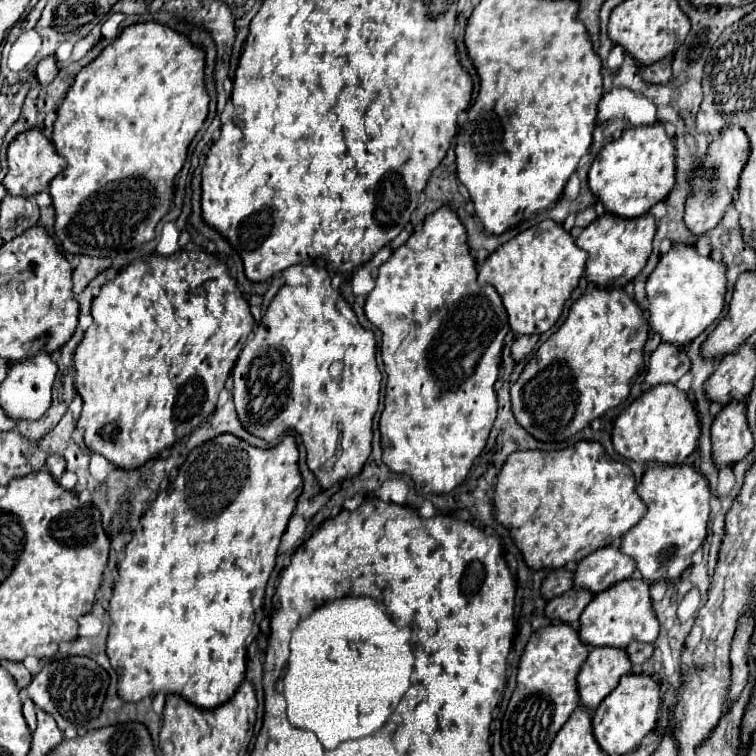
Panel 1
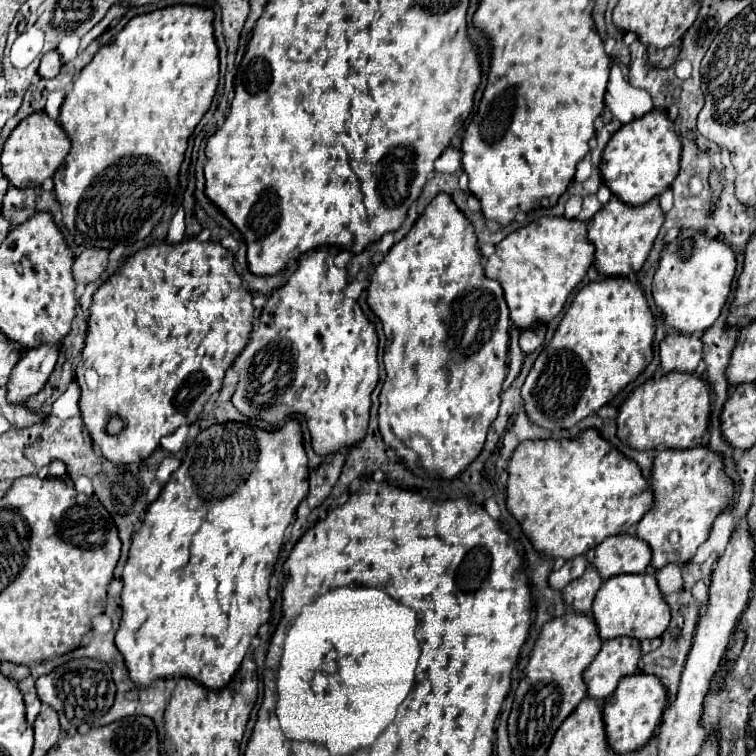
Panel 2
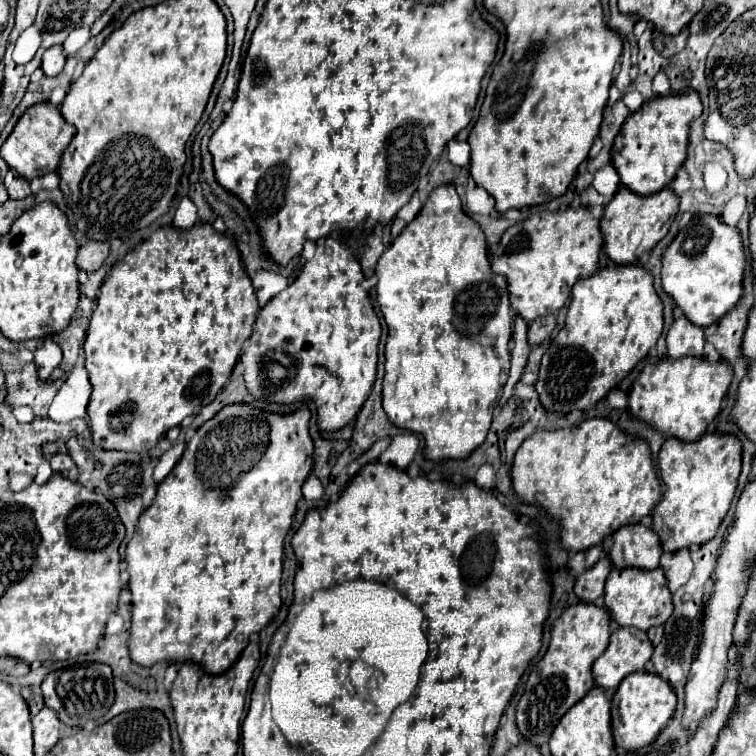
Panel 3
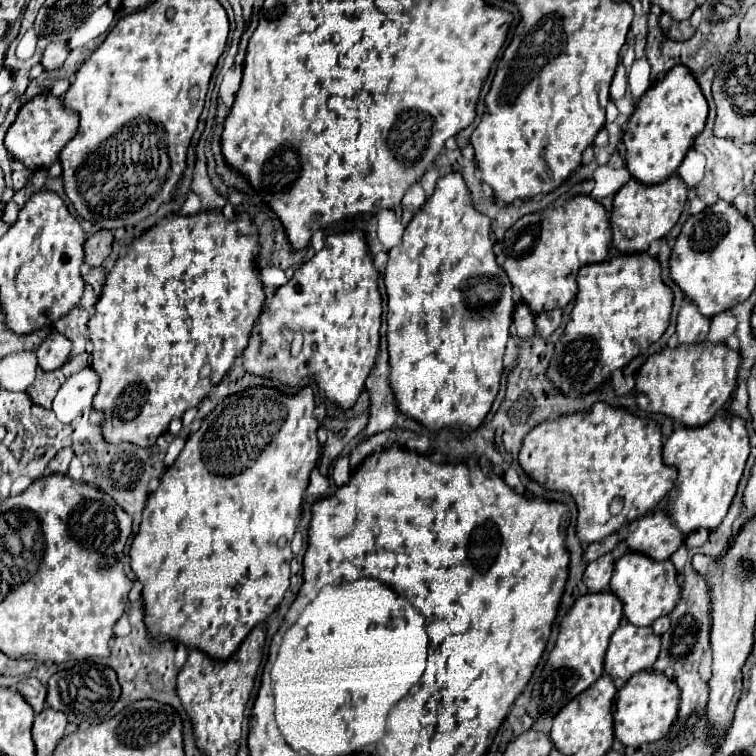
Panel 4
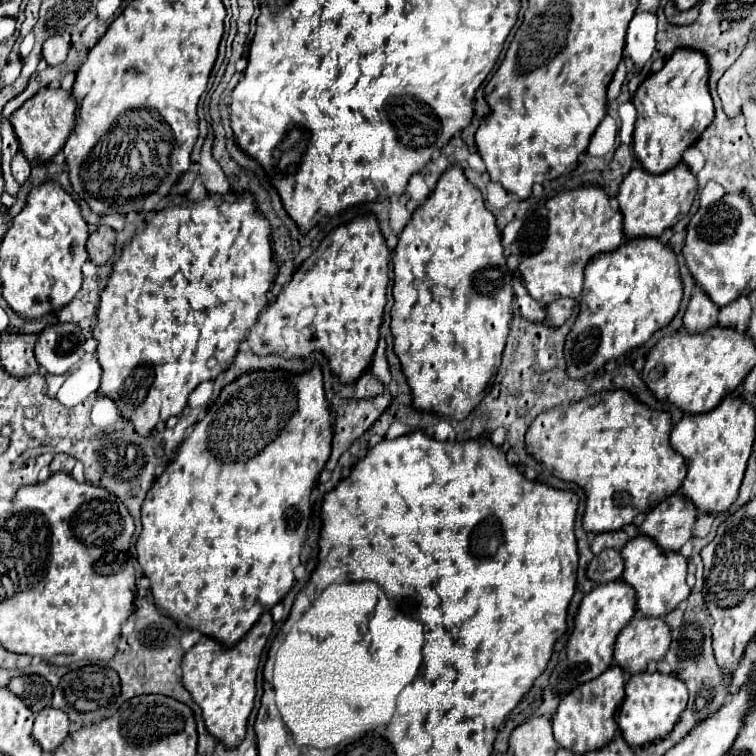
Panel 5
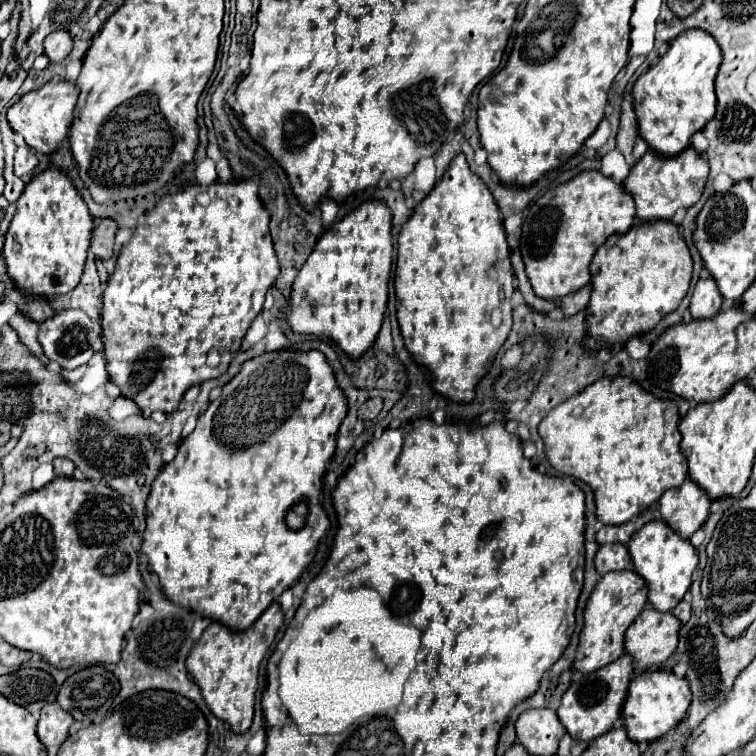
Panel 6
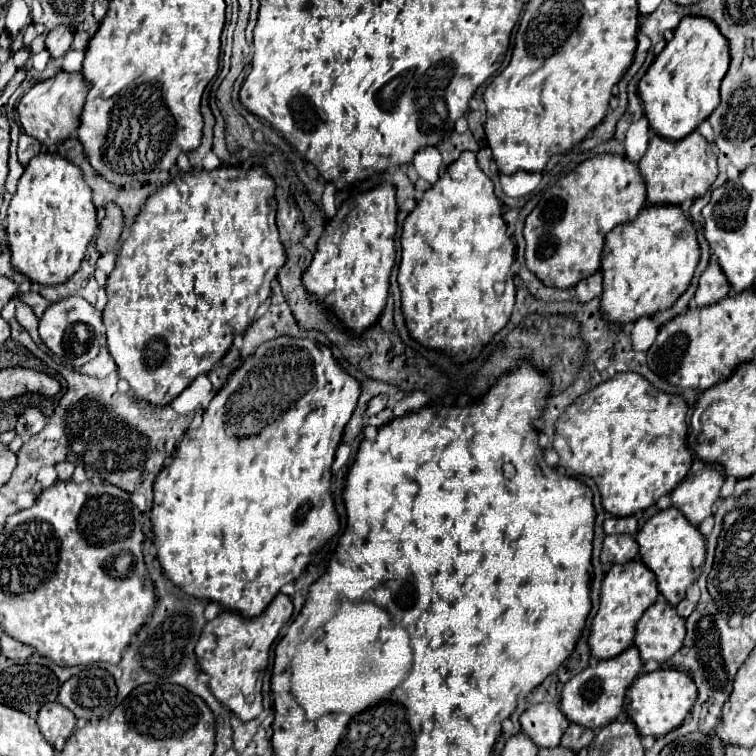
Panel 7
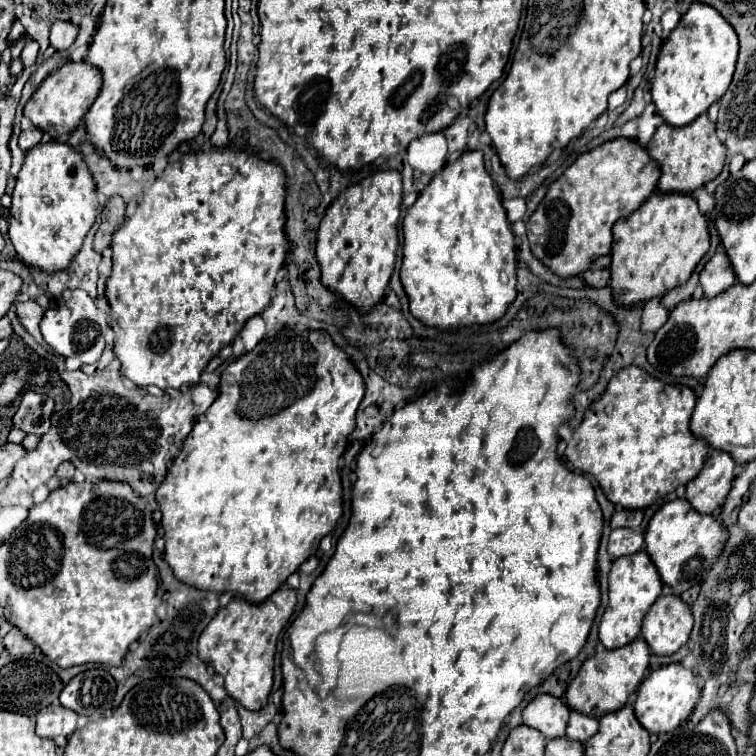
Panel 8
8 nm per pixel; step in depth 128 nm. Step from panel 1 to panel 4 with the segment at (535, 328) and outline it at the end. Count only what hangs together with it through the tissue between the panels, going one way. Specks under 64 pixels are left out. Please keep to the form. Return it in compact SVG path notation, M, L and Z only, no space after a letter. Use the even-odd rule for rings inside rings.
M580 194L580 196L566 200L558 208L546 208L546 210L538 210L538 212L522 216L506 232L504 248L502 248L506 260L504 260L502 268L506 270L510 282L520 290L522 302L526 302L532 312L540 314L540 312L546 312L552 308L564 308L570 300L574 300L578 294L578 286L576 286L578 270L588 262L606 260L610 244L612 244L612 224L610 224L610 216L608 216L606 208L592 196Z

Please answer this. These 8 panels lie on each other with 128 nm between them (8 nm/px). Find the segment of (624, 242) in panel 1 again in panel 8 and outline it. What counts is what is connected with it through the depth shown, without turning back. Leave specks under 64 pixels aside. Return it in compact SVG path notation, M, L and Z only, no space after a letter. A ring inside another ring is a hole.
M702 114L694 122L680 128L668 126L668 124L658 126L646 148L650 156L660 164L660 170L662 170L658 180L660 192L690 194L696 188L710 182L712 178L716 178L722 172L726 162L724 142L716 136L716 124L708 118L708 114Z

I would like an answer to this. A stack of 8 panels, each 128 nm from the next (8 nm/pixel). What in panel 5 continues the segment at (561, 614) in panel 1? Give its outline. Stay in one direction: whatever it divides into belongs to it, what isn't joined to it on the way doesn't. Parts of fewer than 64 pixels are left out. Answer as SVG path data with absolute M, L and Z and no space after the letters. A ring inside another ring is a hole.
M614 548L602 550L598 556L594 556L594 560L588 566L588 578L598 584L612 582L620 578L622 572L624 572L624 560L620 550L614 550Z

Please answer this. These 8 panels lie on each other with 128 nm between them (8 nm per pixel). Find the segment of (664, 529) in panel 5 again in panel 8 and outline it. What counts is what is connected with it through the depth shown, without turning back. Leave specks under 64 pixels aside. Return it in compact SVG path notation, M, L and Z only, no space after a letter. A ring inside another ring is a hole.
M710 450L710 458L706 460L702 472L688 482L686 498L698 512L714 512L724 504L732 480L734 480L734 458L724 450Z

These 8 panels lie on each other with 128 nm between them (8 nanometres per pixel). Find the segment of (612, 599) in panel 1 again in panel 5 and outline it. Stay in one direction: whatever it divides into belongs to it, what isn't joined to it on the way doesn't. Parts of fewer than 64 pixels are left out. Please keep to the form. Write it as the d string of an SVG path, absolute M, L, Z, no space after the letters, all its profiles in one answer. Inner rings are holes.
M640 534L632 538L622 548L624 558L624 574L622 578L634 586L636 590L636 606L644 616L660 616L664 618L668 612L672 612L684 598L690 594L690 586L686 584L686 566L688 558L684 558L680 552L666 552L662 550L650 536Z

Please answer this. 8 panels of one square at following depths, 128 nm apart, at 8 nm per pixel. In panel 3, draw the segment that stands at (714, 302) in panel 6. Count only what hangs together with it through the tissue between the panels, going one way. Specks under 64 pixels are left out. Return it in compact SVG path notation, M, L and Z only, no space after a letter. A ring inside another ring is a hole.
M680 316L674 320L674 324L668 330L668 356L670 358L682 358L682 356L700 356L704 350L704 330L700 326L692 326L688 318Z

